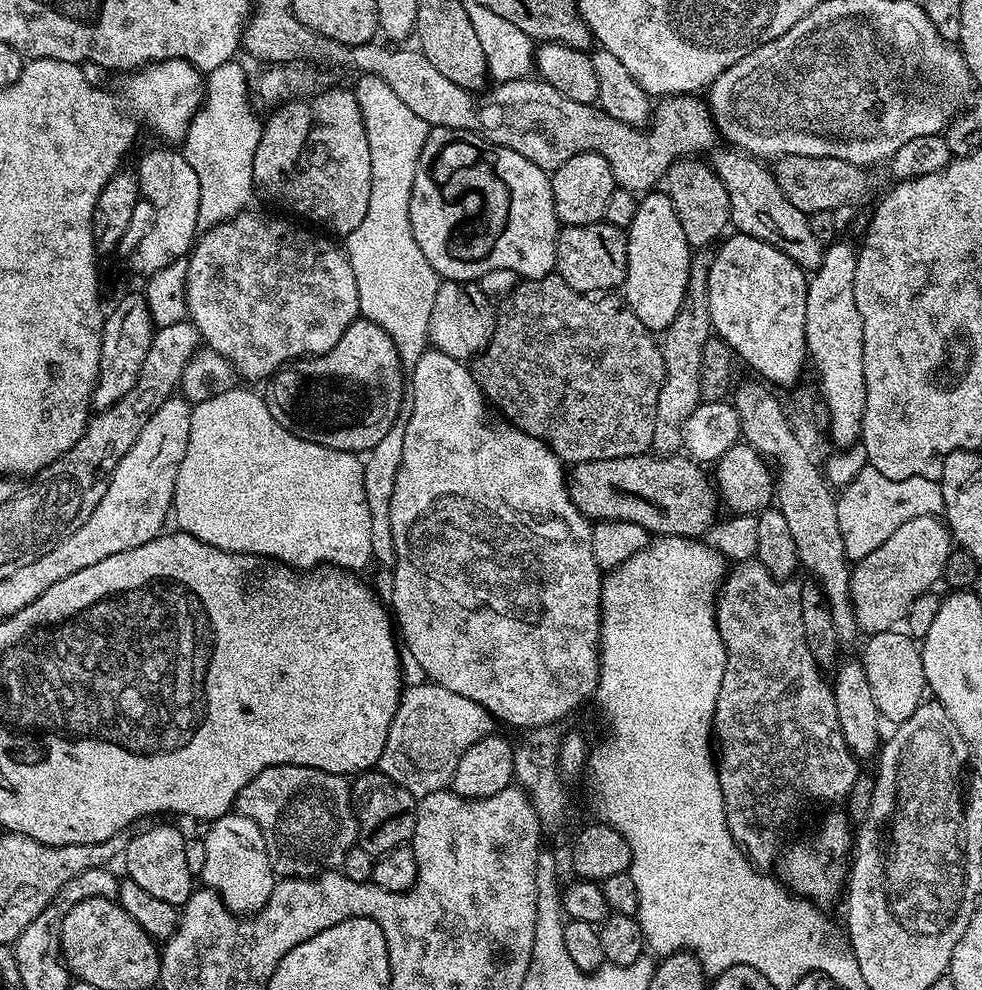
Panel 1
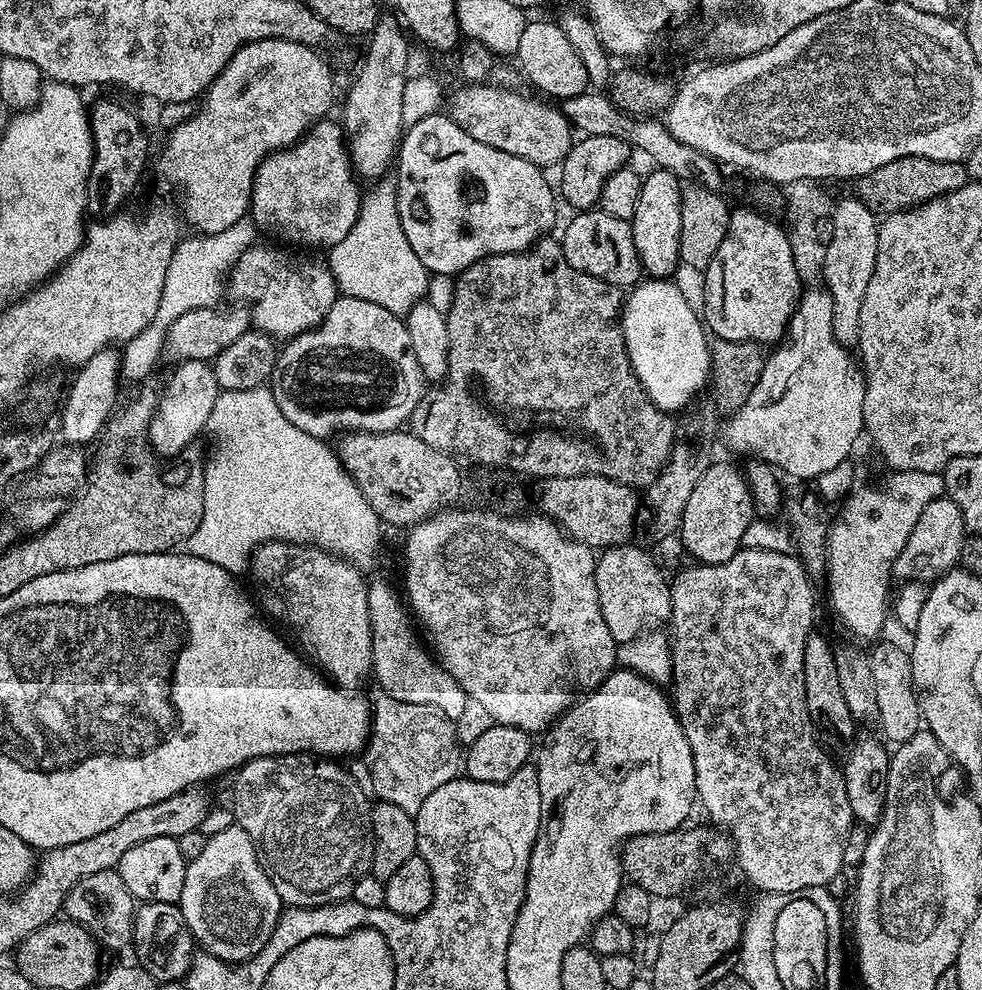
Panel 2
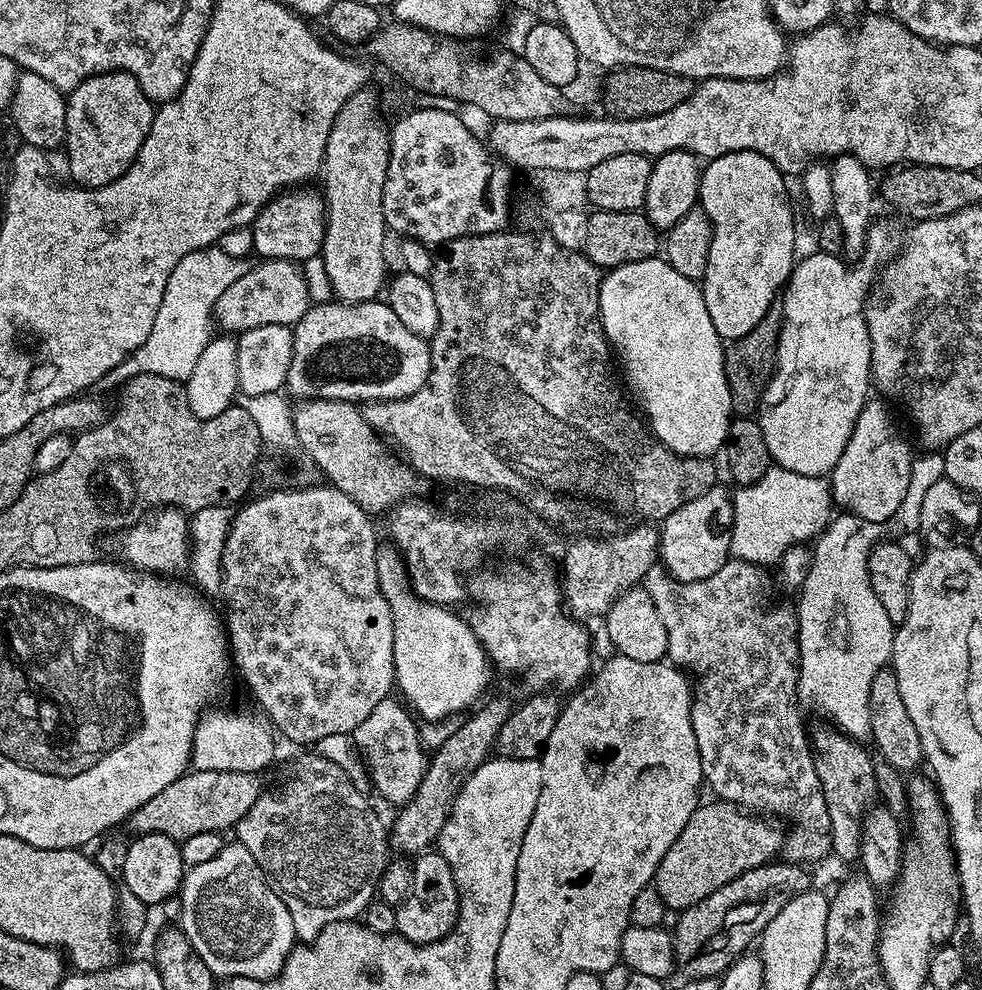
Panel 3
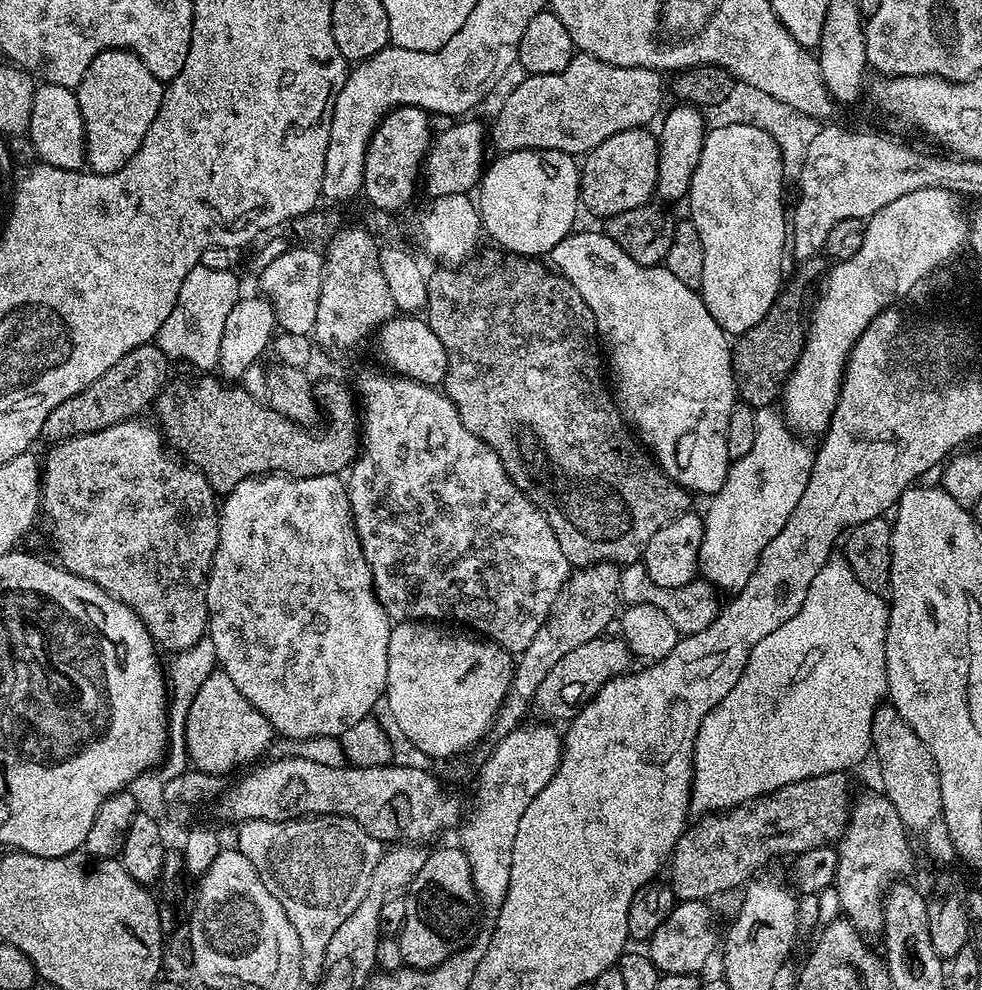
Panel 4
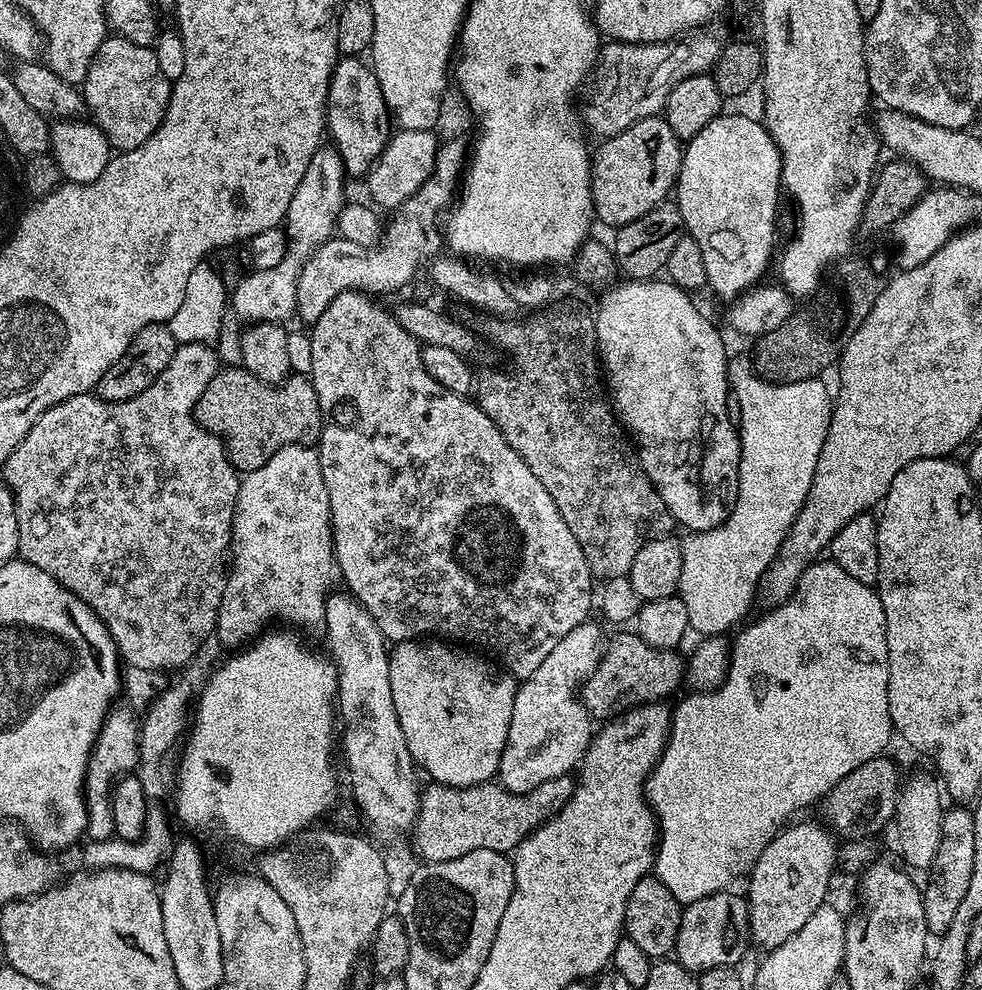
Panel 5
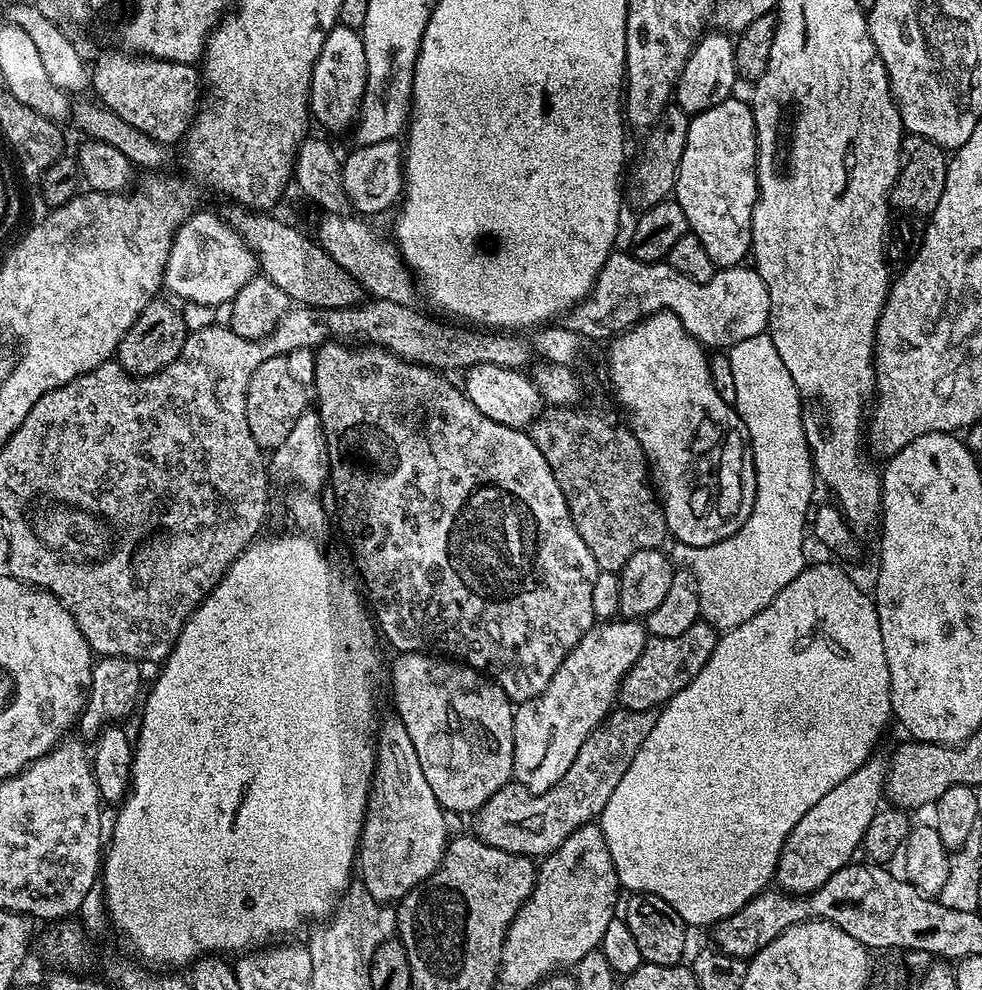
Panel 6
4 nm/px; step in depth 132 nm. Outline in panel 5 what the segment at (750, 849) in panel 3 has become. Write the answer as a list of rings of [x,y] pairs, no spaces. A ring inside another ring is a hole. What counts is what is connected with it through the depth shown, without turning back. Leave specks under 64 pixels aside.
[[[881,754],[870,758],[870,762],[862,762],[858,770],[850,770],[842,782],[838,782],[823,796],[824,806],[823,823],[837,837],[853,840],[859,836],[875,837],[884,827],[893,823],[896,815],[896,803],[900,797],[902,775],[896,769],[892,760]]]

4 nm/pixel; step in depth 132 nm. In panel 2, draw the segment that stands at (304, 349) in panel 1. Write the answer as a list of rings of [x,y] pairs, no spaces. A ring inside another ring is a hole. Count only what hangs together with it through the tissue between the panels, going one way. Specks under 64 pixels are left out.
[[[257,242],[246,249],[226,277],[226,292],[236,299],[233,301],[250,309],[255,331],[264,332],[273,341],[287,342],[320,325],[334,306],[338,289],[327,263],[319,264],[308,256],[295,256],[295,251],[280,248],[267,248]]]

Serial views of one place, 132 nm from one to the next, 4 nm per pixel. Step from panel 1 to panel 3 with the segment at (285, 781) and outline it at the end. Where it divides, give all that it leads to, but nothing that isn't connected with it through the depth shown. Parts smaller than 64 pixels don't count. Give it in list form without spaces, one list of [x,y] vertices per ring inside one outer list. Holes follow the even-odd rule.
[[[324,756],[302,757],[292,777],[277,792],[261,791],[258,802],[236,823],[234,835],[239,844],[254,854],[254,862],[258,862],[264,877],[278,898],[282,898],[286,910],[290,910],[290,922],[294,922],[296,939],[300,942],[316,940],[321,930],[334,922],[356,920],[377,895],[380,874],[390,852],[386,824],[372,813],[355,782]]]

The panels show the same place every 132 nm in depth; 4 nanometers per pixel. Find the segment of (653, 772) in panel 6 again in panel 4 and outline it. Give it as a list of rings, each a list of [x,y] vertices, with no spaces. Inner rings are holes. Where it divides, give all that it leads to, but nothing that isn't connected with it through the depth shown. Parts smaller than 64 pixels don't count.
[[[833,554],[828,557],[828,563],[822,566],[822,570],[818,570],[818,574],[814,574],[814,582],[810,582],[810,590],[806,590],[806,602],[802,602],[802,610],[798,610],[798,614],[794,614],[794,618],[790,618],[790,622],[782,622],[782,626],[778,626],[778,630],[774,630],[774,634],[766,634],[766,638],[762,638],[762,642],[758,642],[758,646],[754,646],[754,650],[750,650],[750,658],[744,667],[744,673],[738,678],[738,682],[734,686],[734,690],[730,690],[730,694],[726,694],[722,705],[722,713],[724,712],[724,736],[707,736],[701,734],[696,737],[696,745],[694,746],[694,754],[692,755],[692,802],[691,811],[696,814],[715,814],[721,810],[729,808],[737,808],[739,804],[749,804],[751,800],[759,800],[762,796],[769,796],[772,792],[778,790],[782,786],[790,786],[794,782],[802,782],[809,780],[815,776],[825,776],[831,772],[848,772],[852,770],[855,764],[860,764],[864,759],[869,759],[872,752],[872,723],[874,722],[874,710],[887,697],[888,694],[888,671],[886,670],[886,630],[888,629],[888,604],[884,596],[874,594],[870,590],[866,590],[866,586],[862,586],[862,582],[858,582],[858,578],[854,578],[854,570],[850,570],[847,560],[843,555]]]

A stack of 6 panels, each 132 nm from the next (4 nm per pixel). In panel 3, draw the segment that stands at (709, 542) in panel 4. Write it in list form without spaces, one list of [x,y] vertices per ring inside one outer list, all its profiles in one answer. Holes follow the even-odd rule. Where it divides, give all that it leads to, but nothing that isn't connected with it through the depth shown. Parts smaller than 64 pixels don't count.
[[[775,466],[768,468],[753,485],[737,487],[731,498],[729,553],[737,560],[761,566],[775,565],[794,542],[808,542],[819,536],[834,515],[832,490],[827,479],[794,474],[794,470]],[[780,532],[784,536],[780,536]]]

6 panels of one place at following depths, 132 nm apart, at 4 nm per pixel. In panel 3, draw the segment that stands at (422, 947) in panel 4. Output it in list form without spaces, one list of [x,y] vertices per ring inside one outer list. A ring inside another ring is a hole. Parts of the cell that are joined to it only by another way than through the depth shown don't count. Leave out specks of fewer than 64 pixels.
[[[429,850],[415,857],[412,869],[414,886],[410,886],[410,894],[396,908],[396,932],[415,944],[438,942],[452,933],[460,909],[458,886],[450,862],[446,862],[438,850]]]

